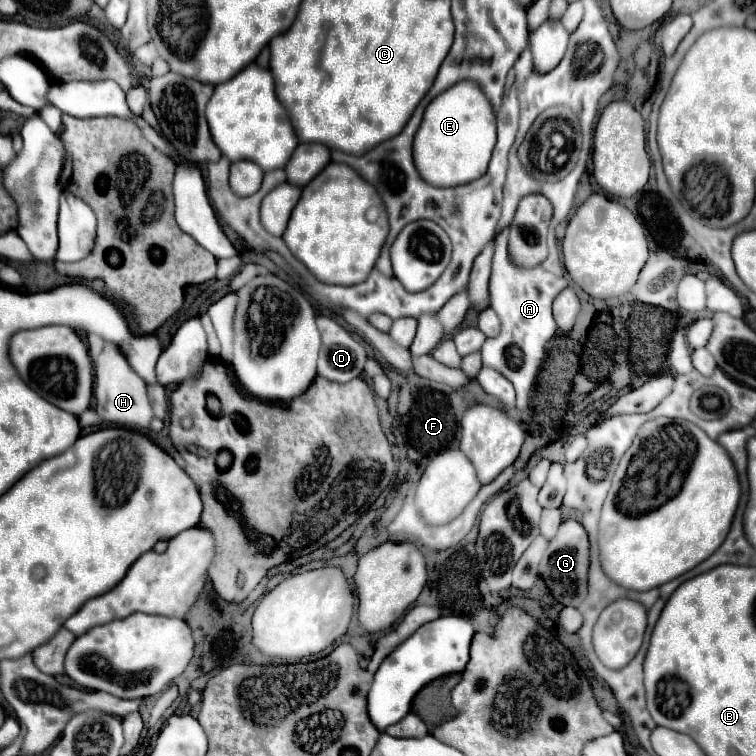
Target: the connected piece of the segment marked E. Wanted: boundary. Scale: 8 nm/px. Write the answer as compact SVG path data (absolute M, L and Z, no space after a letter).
M459 82L441 92L425 110L413 140L413 162L419 176L437 188L461 186L487 172L491 150L497 142L495 116L489 100L475 82Z

